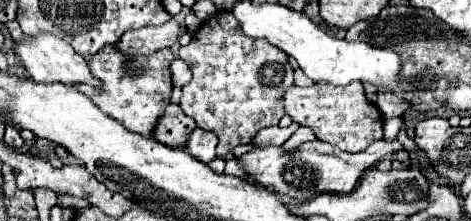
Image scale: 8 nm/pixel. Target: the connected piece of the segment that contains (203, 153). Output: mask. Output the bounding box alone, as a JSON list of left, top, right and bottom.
[186,128,218,162]

